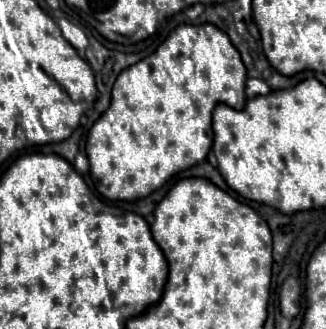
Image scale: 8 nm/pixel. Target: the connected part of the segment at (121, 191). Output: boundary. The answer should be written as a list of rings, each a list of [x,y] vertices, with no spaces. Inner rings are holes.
[[[182,24],[170,32],[166,42],[148,58],[126,68],[114,82],[108,112],[92,126],[86,156],[96,190],[110,202],[142,200],[162,188],[172,176],[206,160],[212,146],[212,112],[218,102],[244,108],[246,68],[230,38],[214,24]]]

